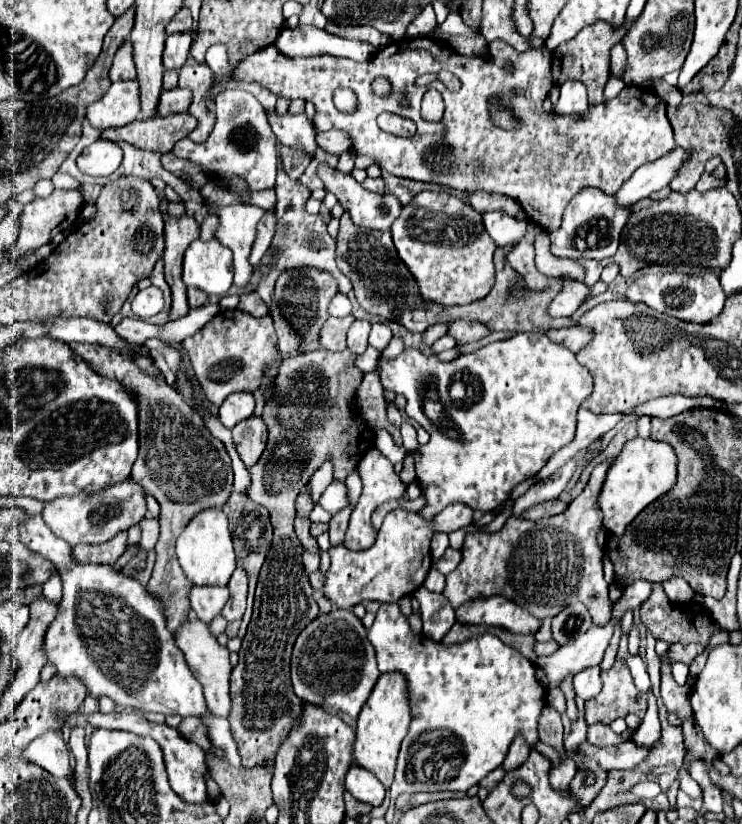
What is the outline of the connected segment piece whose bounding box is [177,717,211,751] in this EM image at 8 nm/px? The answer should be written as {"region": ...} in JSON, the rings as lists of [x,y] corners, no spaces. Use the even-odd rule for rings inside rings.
{"region":[[[185,717],[185,719],[179,723],[177,731],[179,731],[179,735],[183,735],[183,739],[197,743],[203,751],[209,751],[209,749],[211,749],[211,743],[209,743],[209,739],[207,739],[205,727],[203,727],[203,723],[201,723],[199,719]]]}

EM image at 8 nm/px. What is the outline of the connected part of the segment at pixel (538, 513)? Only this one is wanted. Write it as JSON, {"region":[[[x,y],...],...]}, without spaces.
{"region":[[[557,499],[557,501],[545,501],[545,503],[539,503],[531,509],[527,509],[523,513],[523,519],[531,519],[531,521],[537,521],[537,519],[543,519],[543,517],[551,517],[551,515],[559,515],[563,509],[567,509],[567,503]]]}

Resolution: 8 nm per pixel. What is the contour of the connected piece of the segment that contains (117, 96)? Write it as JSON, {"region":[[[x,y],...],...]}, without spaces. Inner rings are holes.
{"region":[[[137,81],[113,83],[99,101],[87,107],[87,119],[99,131],[109,127],[123,127],[135,121],[139,113],[141,113],[141,107],[139,107]]]}

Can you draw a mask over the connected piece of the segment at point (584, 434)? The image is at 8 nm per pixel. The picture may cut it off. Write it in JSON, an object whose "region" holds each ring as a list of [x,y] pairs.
{"region":[[[579,409],[577,411],[577,431],[575,431],[575,439],[559,449],[547,463],[545,467],[535,475],[537,481],[543,481],[547,479],[549,475],[555,473],[555,469],[559,469],[561,465],[565,465],[569,461],[569,457],[573,457],[577,451],[589,447],[597,437],[601,437],[603,433],[611,431],[619,421],[623,419],[623,415],[595,415],[595,413],[589,413],[587,409]]]}

